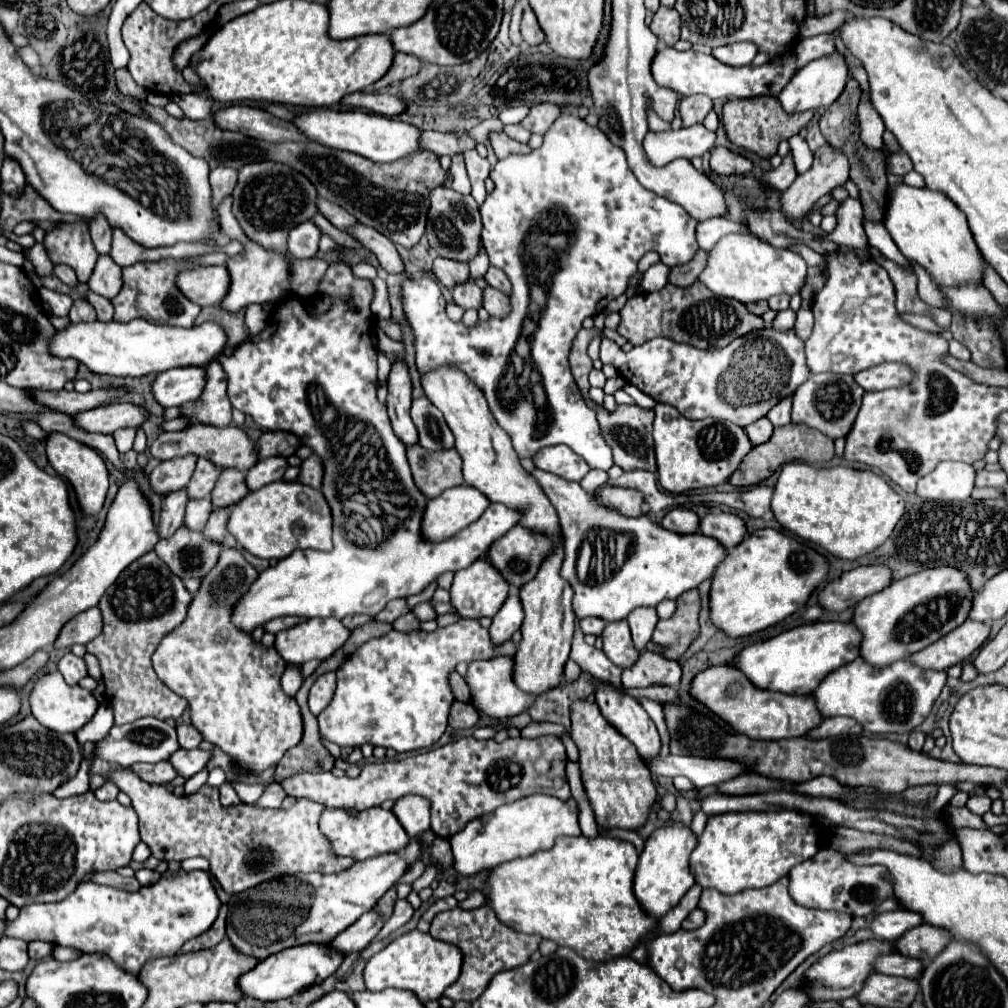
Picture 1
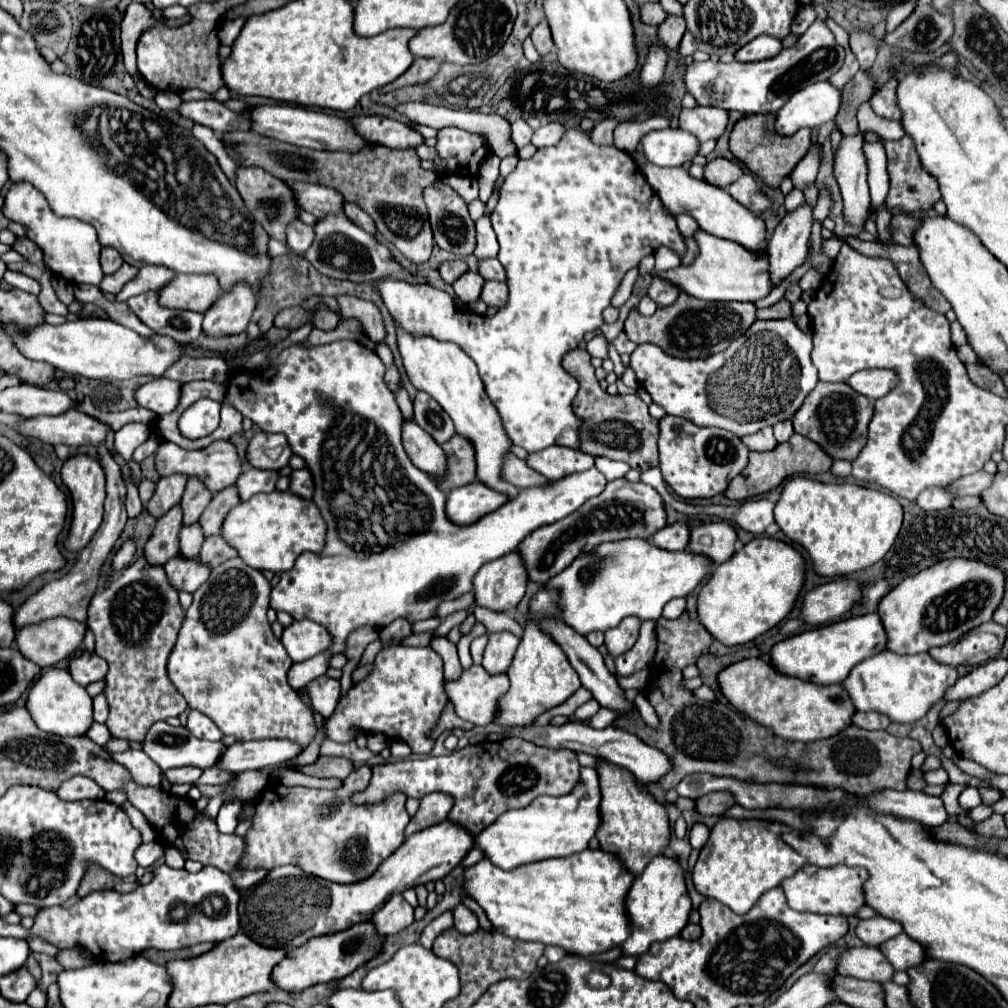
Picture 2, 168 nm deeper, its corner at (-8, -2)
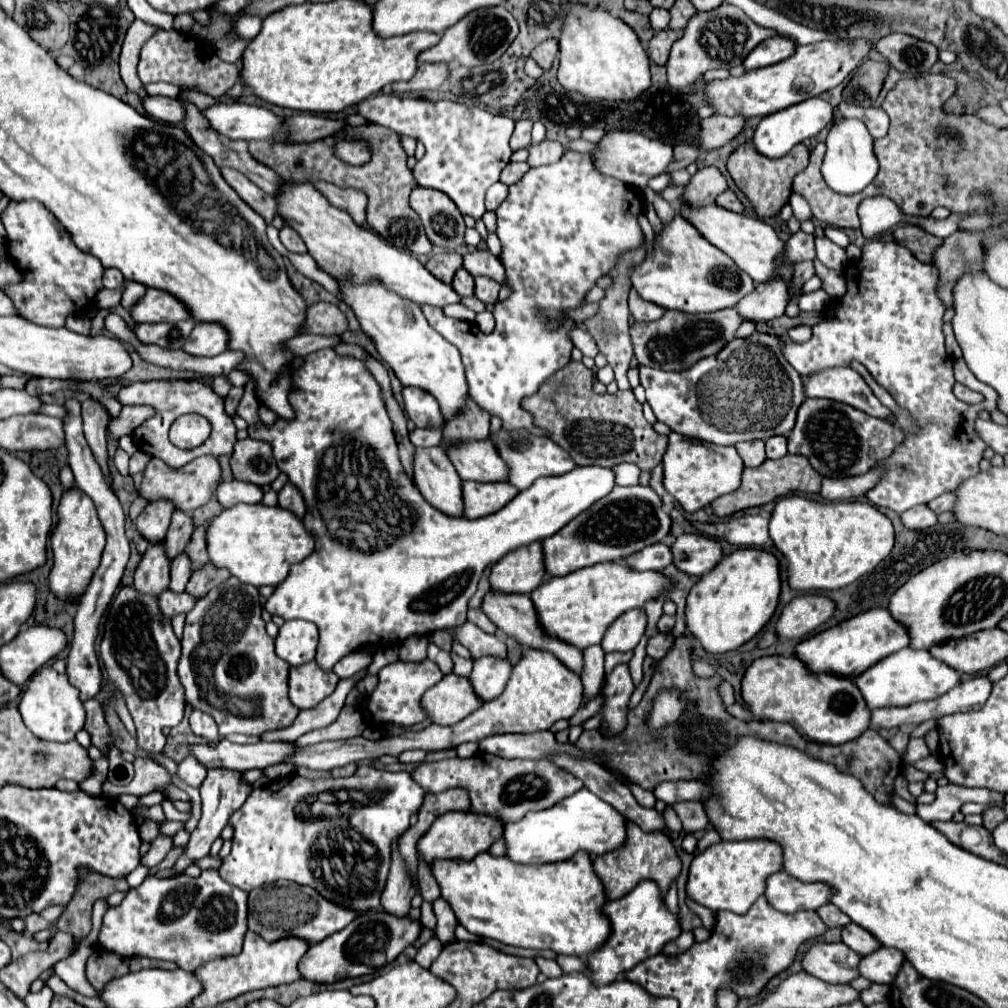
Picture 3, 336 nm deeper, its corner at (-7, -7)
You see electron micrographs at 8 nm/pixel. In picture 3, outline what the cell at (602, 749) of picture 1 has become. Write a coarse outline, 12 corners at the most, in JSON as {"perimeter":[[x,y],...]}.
{"perimeter":[[627,821],[625,845],[593,861],[609,899],[641,879],[667,893],[681,859],[663,831]]}

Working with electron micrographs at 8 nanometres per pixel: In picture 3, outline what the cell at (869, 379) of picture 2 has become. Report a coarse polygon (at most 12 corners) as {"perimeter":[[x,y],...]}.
{"perimeter":[[835,367],[805,381],[807,397],[843,401],[867,415],[891,411],[853,367]]}

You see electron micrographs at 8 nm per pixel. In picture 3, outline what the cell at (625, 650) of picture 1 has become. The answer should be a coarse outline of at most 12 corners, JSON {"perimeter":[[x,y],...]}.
{"perimeter":[[643,609],[623,613],[605,633],[601,647],[633,651],[645,633]]}

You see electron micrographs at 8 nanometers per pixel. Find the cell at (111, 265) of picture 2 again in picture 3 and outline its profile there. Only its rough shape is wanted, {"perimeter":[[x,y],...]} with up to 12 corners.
{"perimeter":[[105,269],[103,285],[107,289],[121,287],[125,277],[119,269]]}

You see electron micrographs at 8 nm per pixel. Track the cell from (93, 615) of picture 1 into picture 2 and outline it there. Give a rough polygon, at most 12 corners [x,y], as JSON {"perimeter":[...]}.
{"perimeter":[[66,618],[28,624],[16,646],[36,666],[78,650],[84,624]]}

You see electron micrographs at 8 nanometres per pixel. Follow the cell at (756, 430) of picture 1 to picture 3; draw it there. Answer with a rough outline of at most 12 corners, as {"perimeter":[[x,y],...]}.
{"perimeter":[[765,441],[737,443],[745,467],[761,465]]}

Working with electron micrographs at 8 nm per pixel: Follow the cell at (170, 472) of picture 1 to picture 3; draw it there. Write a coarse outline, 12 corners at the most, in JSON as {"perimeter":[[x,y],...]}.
{"perimeter":[[151,501],[137,529],[151,543],[163,541],[173,505]]}

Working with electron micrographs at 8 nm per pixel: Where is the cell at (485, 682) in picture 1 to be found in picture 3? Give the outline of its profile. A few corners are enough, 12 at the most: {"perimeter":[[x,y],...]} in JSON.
{"perimeter":[[449,673],[423,695],[433,723],[455,725],[483,701]]}

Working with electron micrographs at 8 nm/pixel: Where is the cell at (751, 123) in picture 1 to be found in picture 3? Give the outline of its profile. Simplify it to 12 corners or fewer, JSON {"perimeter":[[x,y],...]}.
{"perimeter":[[801,143],[781,159],[739,145],[727,169],[759,217],[789,201],[809,163]]}

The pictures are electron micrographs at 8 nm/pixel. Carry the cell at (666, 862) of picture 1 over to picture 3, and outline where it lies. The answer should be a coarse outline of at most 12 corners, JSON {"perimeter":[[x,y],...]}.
{"perimeter":[[655,881],[607,903],[613,933],[587,957],[607,985],[681,935]]}

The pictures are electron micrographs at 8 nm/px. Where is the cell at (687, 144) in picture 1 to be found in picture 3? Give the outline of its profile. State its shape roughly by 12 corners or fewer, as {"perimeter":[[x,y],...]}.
{"perimeter":[[609,131],[593,157],[601,173],[645,189],[667,173],[673,147]]}

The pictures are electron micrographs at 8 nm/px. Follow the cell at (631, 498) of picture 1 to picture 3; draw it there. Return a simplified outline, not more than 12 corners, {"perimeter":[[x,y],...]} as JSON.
{"perimeter":[[615,487],[543,543],[551,577],[669,535],[651,487]]}

